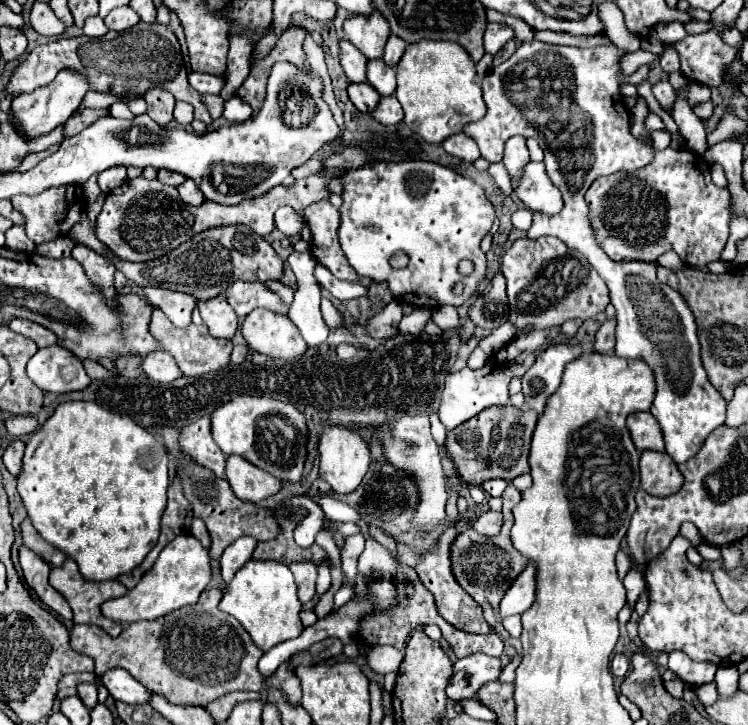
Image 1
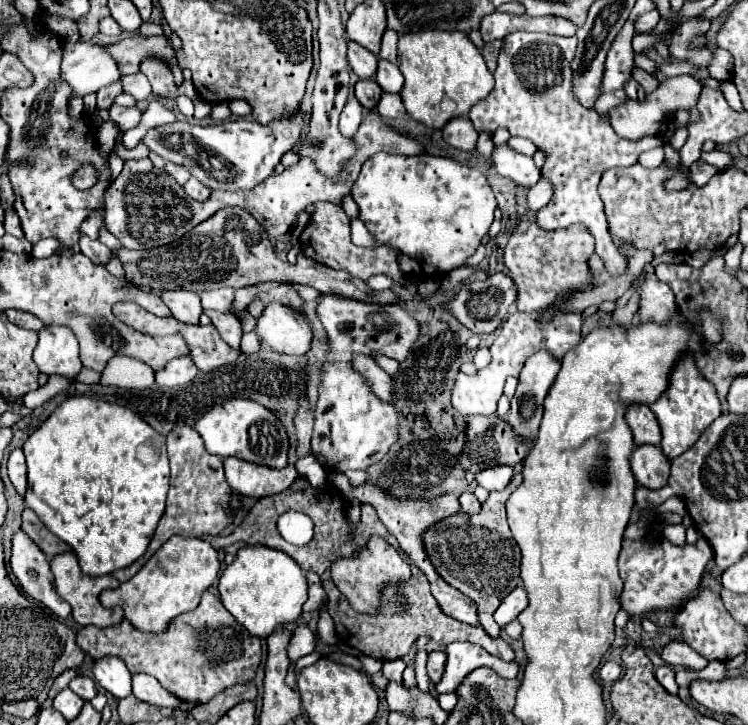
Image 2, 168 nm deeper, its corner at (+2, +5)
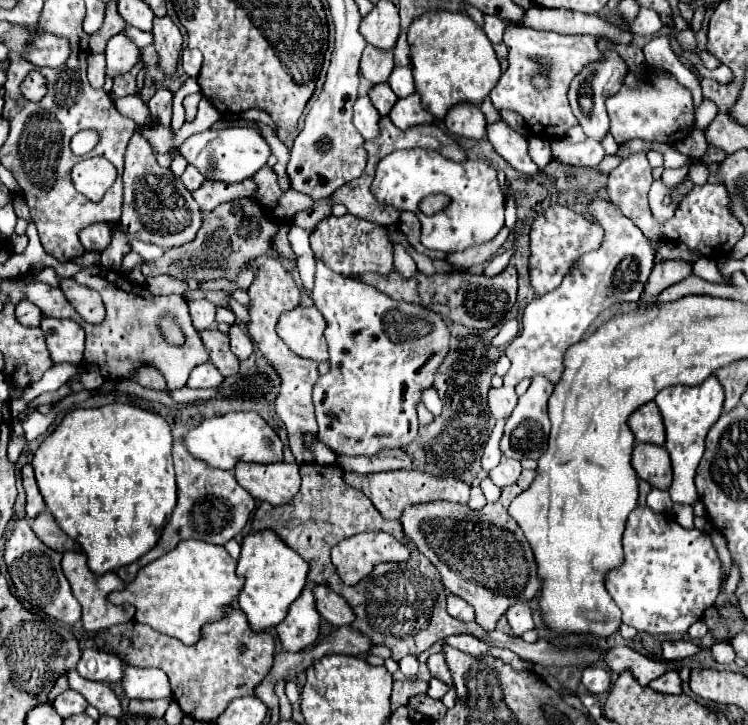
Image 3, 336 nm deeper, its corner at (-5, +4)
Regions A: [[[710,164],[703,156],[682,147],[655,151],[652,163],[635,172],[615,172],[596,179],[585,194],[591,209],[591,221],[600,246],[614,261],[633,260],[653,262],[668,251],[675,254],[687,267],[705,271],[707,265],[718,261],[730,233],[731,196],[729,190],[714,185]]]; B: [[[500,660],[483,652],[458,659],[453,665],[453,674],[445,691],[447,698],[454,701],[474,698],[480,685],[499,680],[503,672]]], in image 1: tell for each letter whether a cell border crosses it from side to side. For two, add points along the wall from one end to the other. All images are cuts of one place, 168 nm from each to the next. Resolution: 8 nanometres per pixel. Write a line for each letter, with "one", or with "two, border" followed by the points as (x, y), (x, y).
A: one
B: one

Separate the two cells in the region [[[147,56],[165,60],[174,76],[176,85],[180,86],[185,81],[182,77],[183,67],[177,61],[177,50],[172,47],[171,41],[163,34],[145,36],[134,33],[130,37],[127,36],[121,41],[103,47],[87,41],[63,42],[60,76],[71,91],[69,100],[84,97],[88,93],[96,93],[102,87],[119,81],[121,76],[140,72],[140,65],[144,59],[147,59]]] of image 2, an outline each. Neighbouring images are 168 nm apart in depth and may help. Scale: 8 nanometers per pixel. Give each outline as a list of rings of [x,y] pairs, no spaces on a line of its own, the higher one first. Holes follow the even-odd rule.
[[[134,33],[112,45],[104,45],[103,48],[116,61],[120,76],[140,72],[142,61],[147,59],[147,56],[153,56],[167,62],[176,85],[180,86],[185,81],[182,77],[183,67],[177,61],[177,50],[163,34],[145,36]]]
[[[87,41],[63,42],[60,76],[71,91],[69,100],[96,93],[121,79],[109,53]]]

